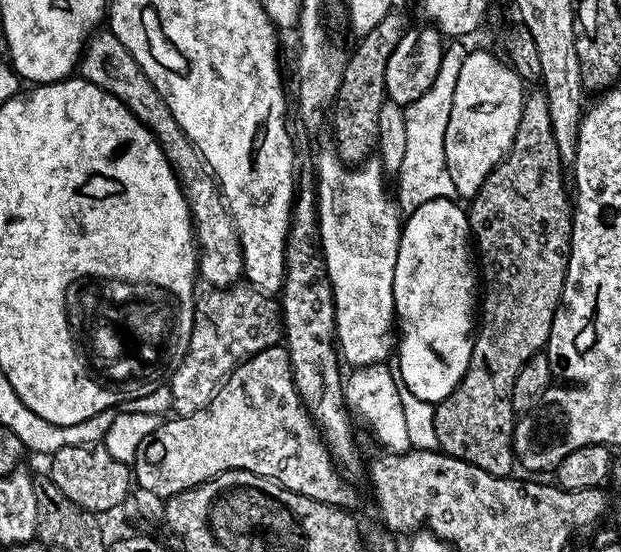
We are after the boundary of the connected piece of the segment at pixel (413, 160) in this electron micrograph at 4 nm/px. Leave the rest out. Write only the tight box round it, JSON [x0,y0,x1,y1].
[396,86,458,217]

